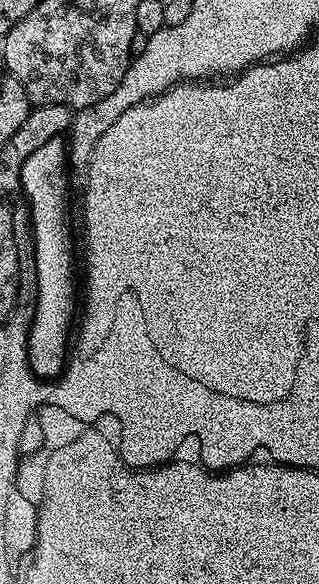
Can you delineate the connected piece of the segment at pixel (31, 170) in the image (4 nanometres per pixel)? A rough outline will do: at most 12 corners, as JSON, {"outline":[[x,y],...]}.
{"outline":[[65,140],[21,168],[36,275],[28,361],[65,372],[74,315]]}

